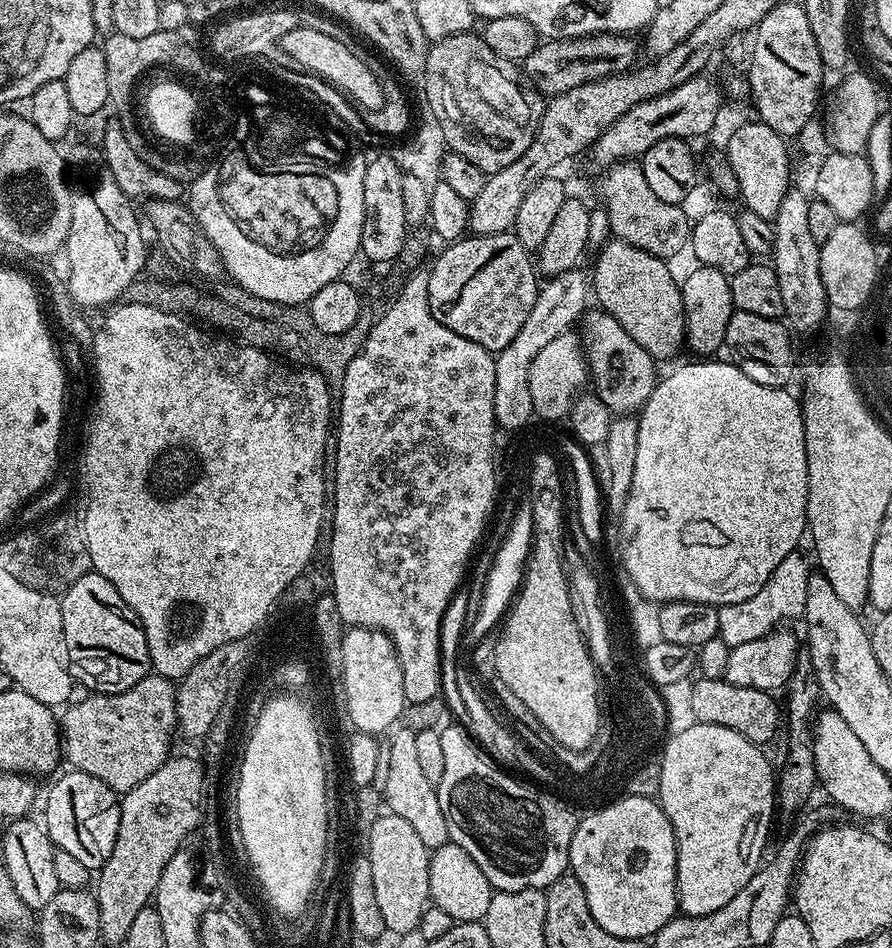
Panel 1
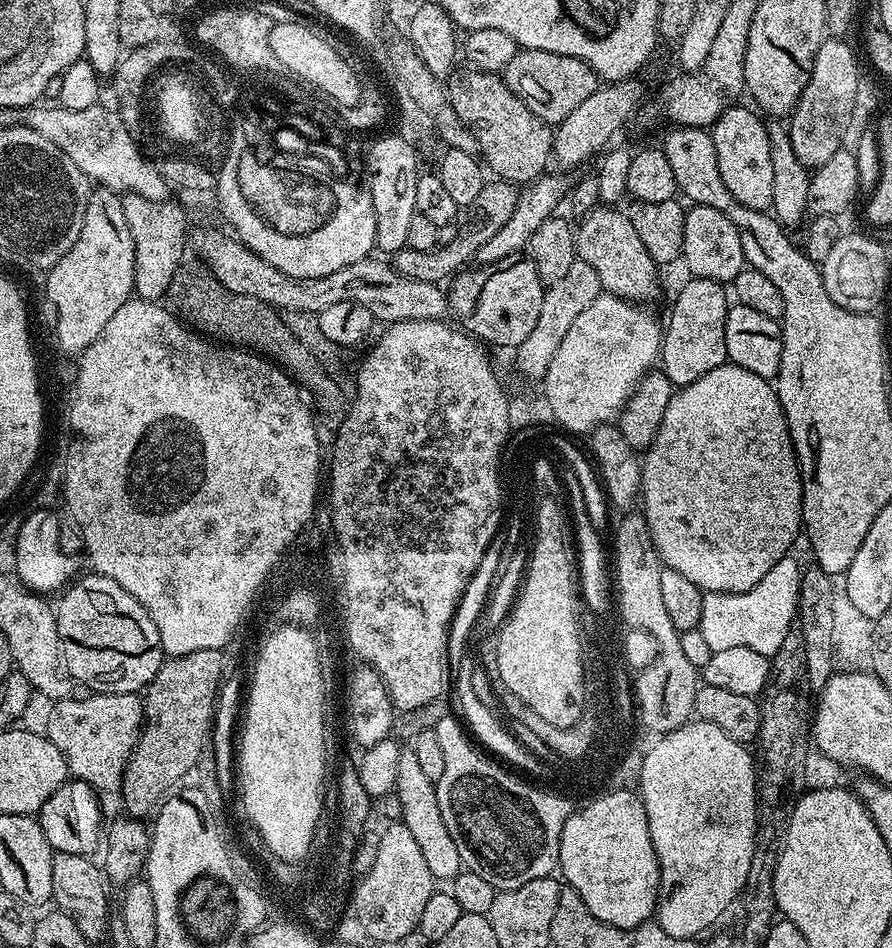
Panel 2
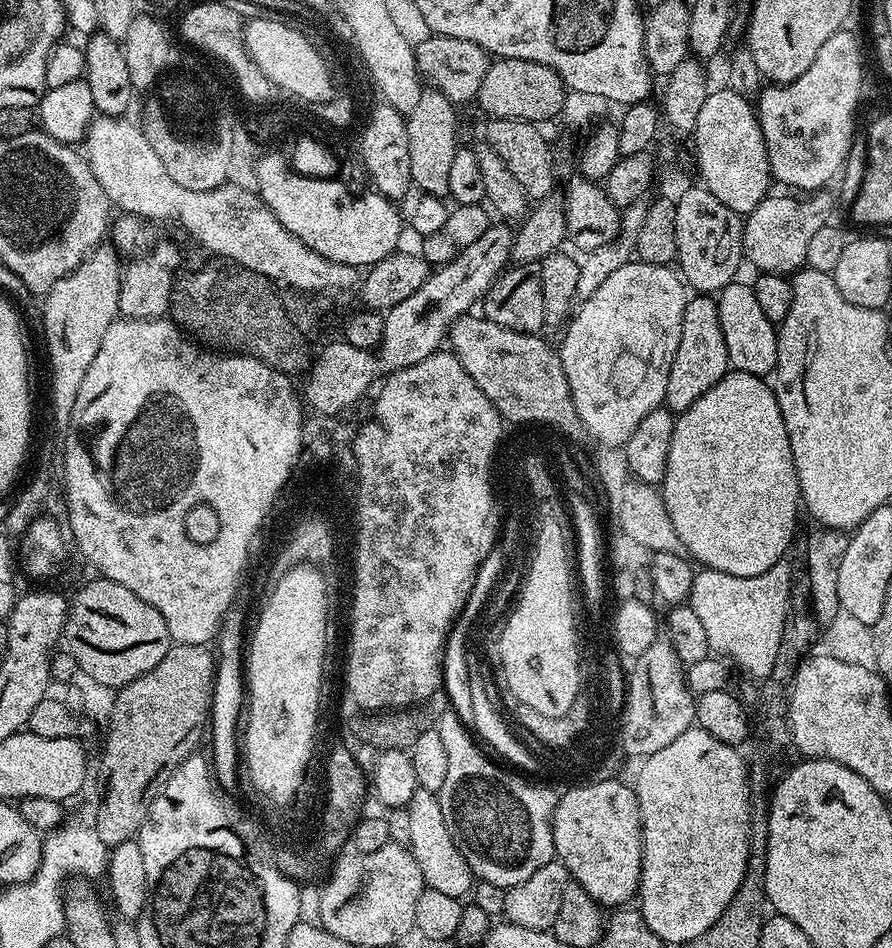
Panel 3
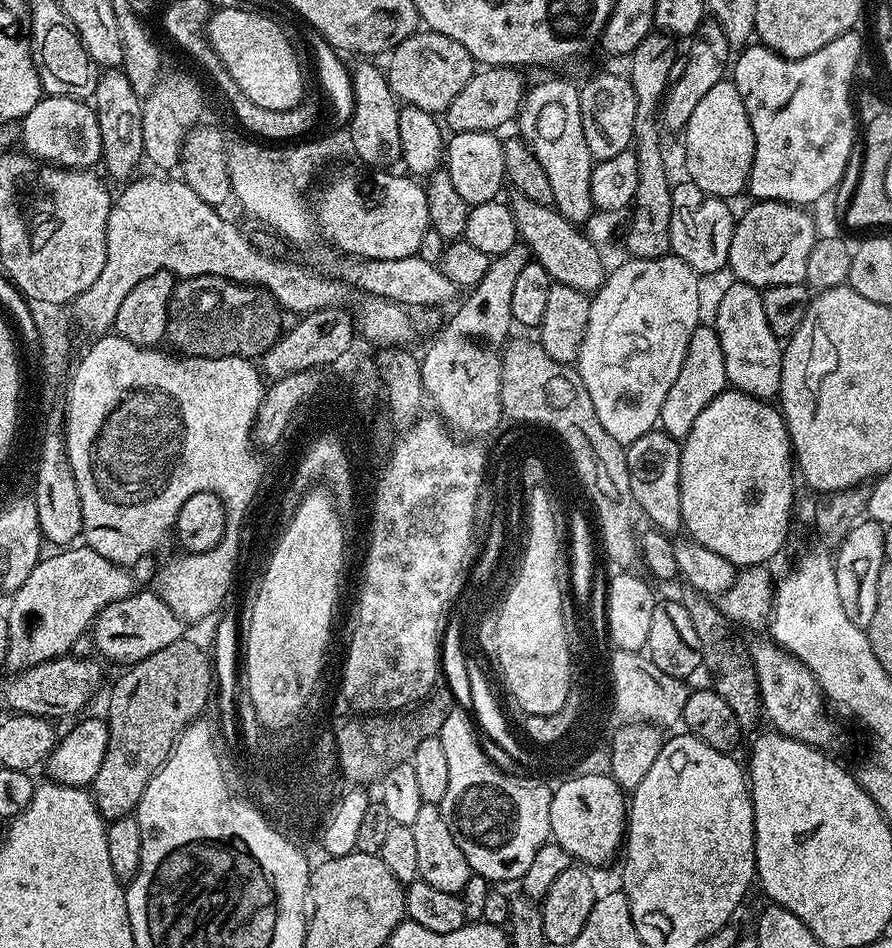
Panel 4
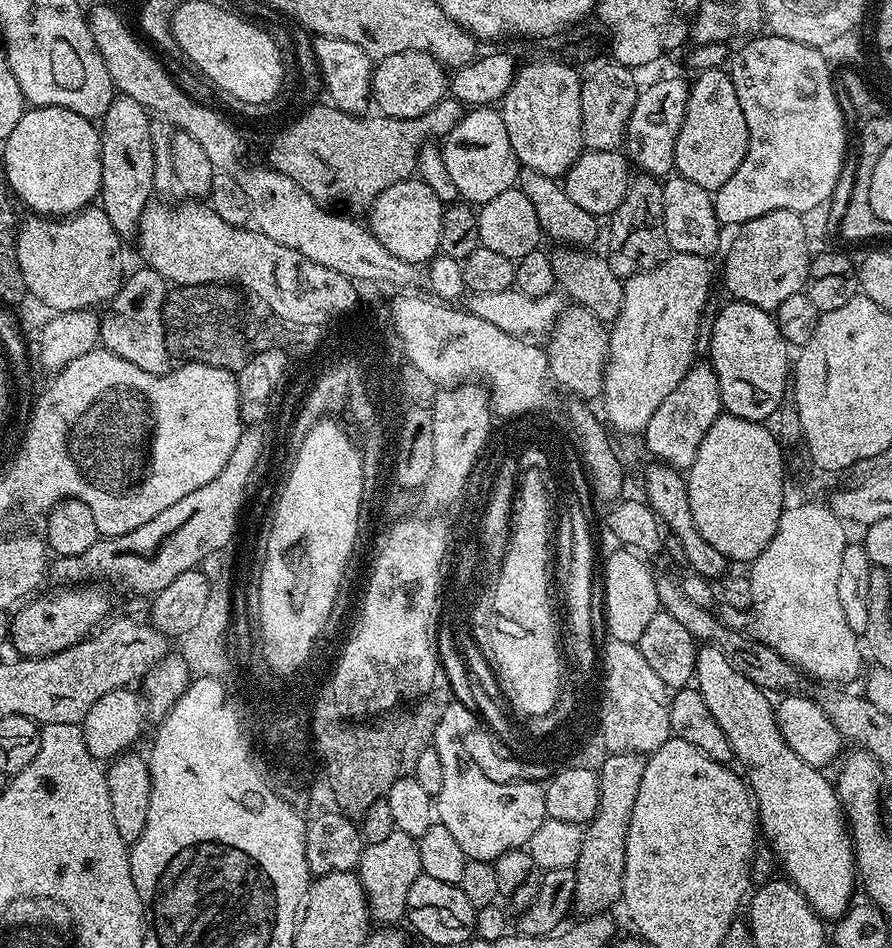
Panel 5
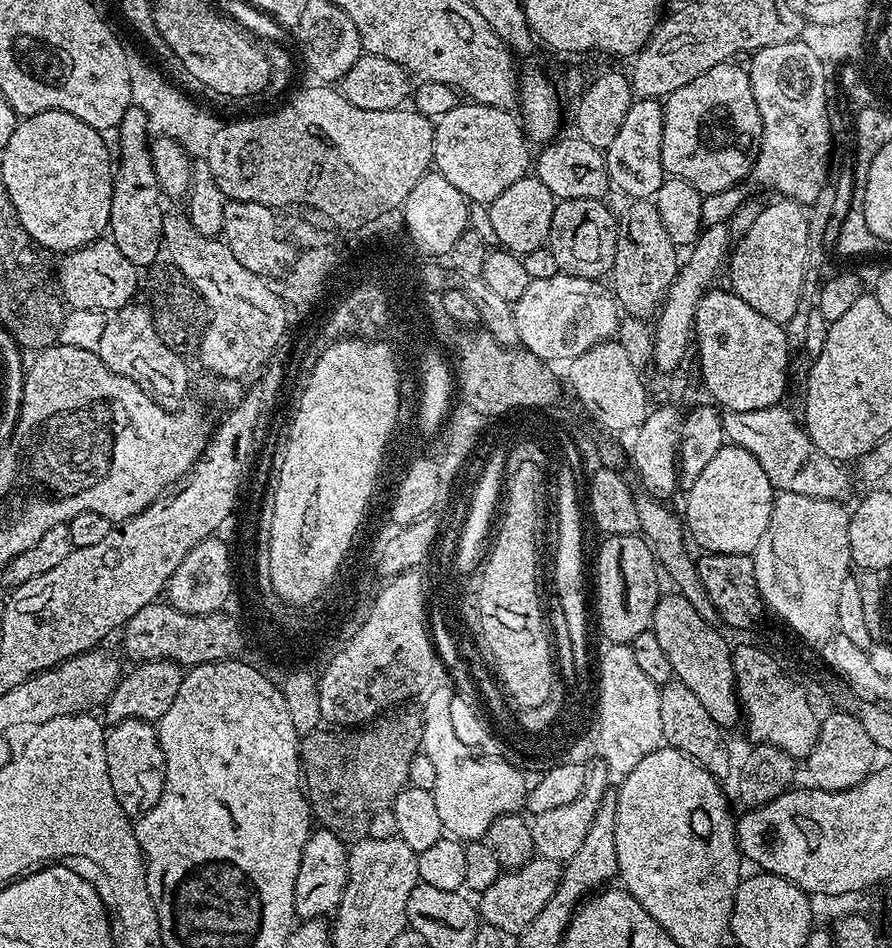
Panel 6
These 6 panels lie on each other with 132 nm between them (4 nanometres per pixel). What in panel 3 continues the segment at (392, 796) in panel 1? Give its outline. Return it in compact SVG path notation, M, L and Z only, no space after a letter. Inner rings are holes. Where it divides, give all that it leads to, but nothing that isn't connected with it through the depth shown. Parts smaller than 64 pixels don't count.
M417 788L414 798L410 798L407 810L410 816L410 840L407 847L412 852L414 861L418 862L425 885L457 898L464 898L467 892L469 895L474 888L474 877L462 850L458 850L454 838L450 838L446 818L442 818L439 795Z

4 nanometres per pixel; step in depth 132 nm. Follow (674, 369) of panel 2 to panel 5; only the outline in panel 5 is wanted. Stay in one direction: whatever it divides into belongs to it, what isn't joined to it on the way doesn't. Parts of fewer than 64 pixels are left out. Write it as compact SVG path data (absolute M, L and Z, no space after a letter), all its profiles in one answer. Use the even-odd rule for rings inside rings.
M693 363L692 368L686 370L682 382L678 382L678 386L674 386L674 390L670 390L670 395L662 401L662 406L654 410L642 433L651 459L677 470L686 470L694 462L698 446L702 446L702 438L706 438L706 430L710 430L722 414L716 372L711 363L700 363Z

